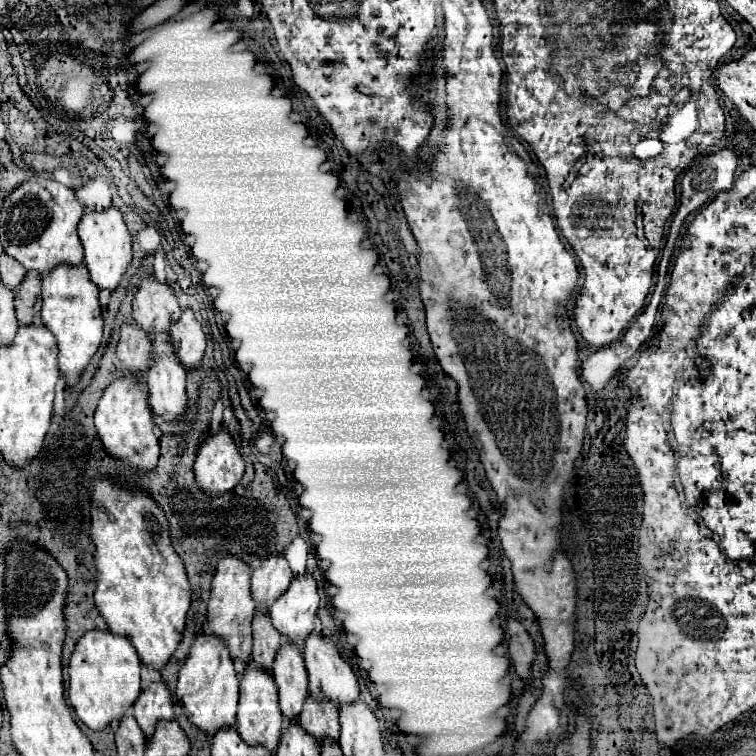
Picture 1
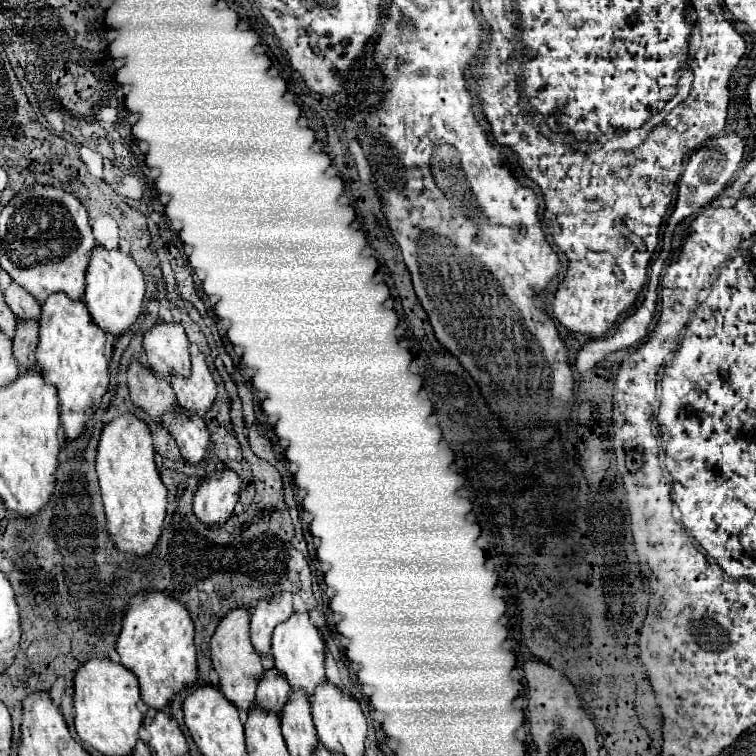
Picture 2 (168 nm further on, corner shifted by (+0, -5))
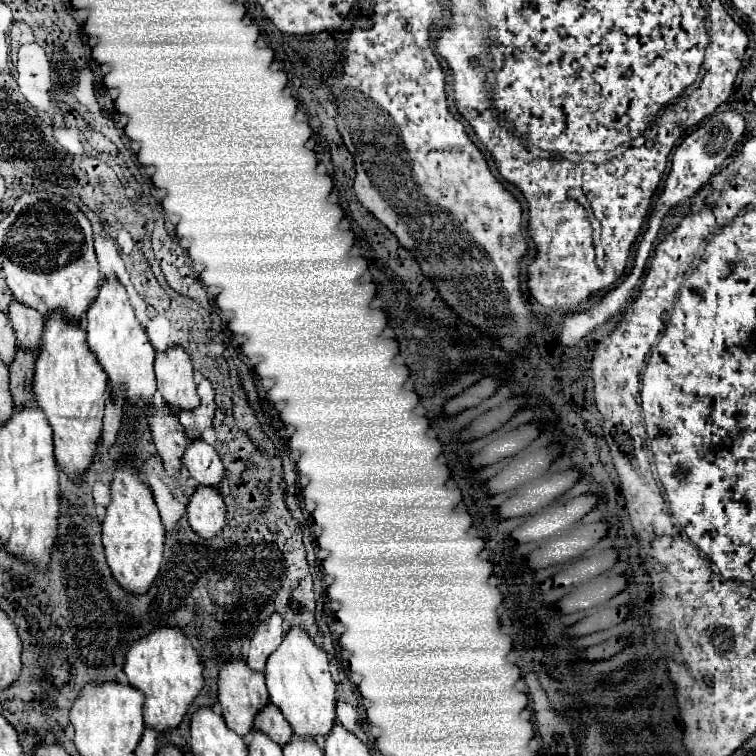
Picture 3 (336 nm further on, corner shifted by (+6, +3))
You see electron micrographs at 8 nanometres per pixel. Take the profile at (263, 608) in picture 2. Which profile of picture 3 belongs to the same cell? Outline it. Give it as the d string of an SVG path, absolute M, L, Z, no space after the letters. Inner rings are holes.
M273 612L267 620L261 620L253 638L251 638L251 648L247 656L247 664L251 670L263 672L265 670L265 660L267 656L277 650L283 638L283 618L279 612Z

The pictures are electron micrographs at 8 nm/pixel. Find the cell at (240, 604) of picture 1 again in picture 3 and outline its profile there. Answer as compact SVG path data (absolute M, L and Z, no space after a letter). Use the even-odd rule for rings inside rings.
M233 656L229 662L221 664L219 670L219 702L223 706L223 716L225 722L231 730L235 730L239 736L245 736L253 728L253 718L255 714L269 702L269 694L265 688L265 676L263 672L255 672L247 666L247 660L243 656Z

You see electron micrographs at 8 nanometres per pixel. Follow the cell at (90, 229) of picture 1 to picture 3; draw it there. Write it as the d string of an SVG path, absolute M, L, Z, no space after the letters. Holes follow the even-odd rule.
M117 278L101 280L97 298L91 302L85 318L87 318L89 348L97 354L103 370L107 372L111 390L119 392L119 386L123 384L125 404L129 404L129 406L153 404L153 396L157 390L155 374L153 374L155 350L135 318L135 310L129 302L129 294L127 294L125 286Z

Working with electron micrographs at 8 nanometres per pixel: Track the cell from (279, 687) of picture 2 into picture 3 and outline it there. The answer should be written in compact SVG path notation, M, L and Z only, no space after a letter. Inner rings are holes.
M271 702L265 708L261 708L261 712L255 716L255 728L265 730L265 734L269 734L269 738L273 738L281 746L285 742L289 742L289 738L293 734L293 730L289 728L289 722L281 714L281 710Z

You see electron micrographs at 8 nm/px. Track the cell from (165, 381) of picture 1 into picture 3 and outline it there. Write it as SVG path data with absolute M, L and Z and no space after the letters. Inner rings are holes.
M195 438L183 454L183 464L191 472L191 476L205 486L221 486L225 476L225 468L219 460L219 454L213 446L209 446L203 438Z

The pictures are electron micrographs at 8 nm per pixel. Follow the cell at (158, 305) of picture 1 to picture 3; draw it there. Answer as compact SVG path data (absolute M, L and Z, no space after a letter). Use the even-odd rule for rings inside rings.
M171 346L165 352L155 352L155 378L157 378L157 392L159 396L173 408L195 408L199 404L197 392L195 392L195 376L193 376L193 364L189 354L183 346Z

